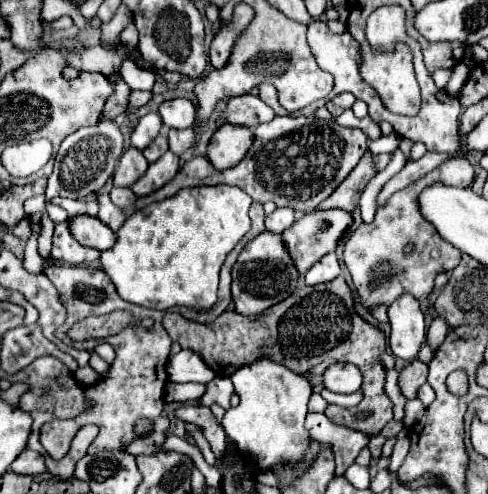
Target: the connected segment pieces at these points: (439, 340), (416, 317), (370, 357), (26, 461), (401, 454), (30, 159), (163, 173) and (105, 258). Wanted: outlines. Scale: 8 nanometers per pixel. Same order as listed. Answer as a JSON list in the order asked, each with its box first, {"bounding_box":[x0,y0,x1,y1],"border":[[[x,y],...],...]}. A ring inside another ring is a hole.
[{"bounding_box":[427,318,449,350],"border":[[[435,318],[435,320],[431,322],[429,330],[427,330],[427,344],[429,344],[433,350],[437,350],[437,348],[443,344],[447,332],[449,332],[447,322],[443,322],[443,318]]]},{"bounding_box":[387,294,425,362],"border":[[[401,294],[387,308],[391,336],[389,348],[393,356],[407,362],[417,358],[417,352],[425,340],[425,318],[419,306],[419,300],[411,294]]]},{"bounding_box":[161,276,393,436],"border":[[[343,276],[327,284],[297,288],[289,298],[271,306],[259,316],[241,316],[237,312],[227,310],[219,318],[215,318],[213,324],[205,326],[199,322],[185,320],[175,312],[165,312],[161,324],[173,342],[179,342],[181,348],[197,352],[217,376],[231,376],[237,368],[251,364],[263,356],[273,362],[285,364],[289,370],[299,374],[307,374],[309,368],[323,362],[325,358],[355,364],[363,376],[361,385],[363,400],[353,408],[327,404],[325,408],[327,418],[339,426],[365,432],[367,436],[379,434],[381,428],[389,420],[393,420],[393,404],[383,390],[385,368],[379,360],[379,356],[387,348],[385,332],[369,324],[355,312],[351,288],[347,286]],[[301,344],[303,344],[303,358],[301,358]],[[327,344],[335,344],[335,346],[327,350],[323,348]],[[361,410],[369,410],[371,416],[365,420],[355,418],[355,414]]]},{"bounding_box":[11,448,45,476],"border":[[[25,448],[17,458],[15,462],[11,464],[11,470],[15,474],[29,474],[29,476],[35,476],[35,474],[41,474],[45,472],[45,464],[43,464],[43,456]]]},{"bounding_box":[389,429,410,474],"border":[[[403,429],[396,436],[396,443],[393,448],[393,452],[390,456],[390,466],[389,470],[393,474],[397,474],[401,464],[403,463],[405,457],[407,456],[410,449],[410,438],[408,437],[408,430]]]},{"bounding_box":[3,140,51,176],"border":[[[33,140],[11,146],[3,152],[3,166],[13,176],[31,176],[41,170],[51,158],[51,142]]]},{"bounding_box":[131,152,179,198],"border":[[[171,152],[163,154],[157,162],[149,164],[149,170],[145,172],[145,176],[141,176],[131,190],[141,198],[141,196],[149,196],[151,192],[159,190],[161,186],[165,186],[179,170],[179,158]]]},{"bounding_box":[101,186,251,312],"border":[[[201,186],[201,188],[183,188],[175,196],[151,202],[149,206],[133,212],[125,224],[117,232],[117,244],[101,252],[103,272],[111,278],[117,288],[117,294],[145,308],[167,310],[171,306],[185,306],[195,312],[211,312],[217,302],[217,286],[219,286],[219,270],[227,258],[227,254],[237,246],[237,242],[251,228],[249,220],[249,194],[235,186]]]}]

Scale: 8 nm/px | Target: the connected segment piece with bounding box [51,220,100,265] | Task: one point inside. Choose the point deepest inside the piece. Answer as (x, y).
(66, 249)

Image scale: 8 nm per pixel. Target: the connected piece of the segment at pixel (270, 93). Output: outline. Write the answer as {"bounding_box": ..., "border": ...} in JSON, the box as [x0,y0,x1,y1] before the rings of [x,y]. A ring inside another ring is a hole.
{"bounding_box":[259,84,277,112],"border":[[[261,84],[259,86],[259,98],[263,102],[267,102],[275,112],[277,112],[277,90],[271,84]]]}

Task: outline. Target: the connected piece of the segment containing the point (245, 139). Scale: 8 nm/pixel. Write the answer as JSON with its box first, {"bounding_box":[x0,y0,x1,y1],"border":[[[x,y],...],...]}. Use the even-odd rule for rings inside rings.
{"bounding_box":[207,126,253,170],"border":[[[219,126],[207,146],[207,158],[217,170],[239,164],[253,144],[253,132],[245,126]]]}

